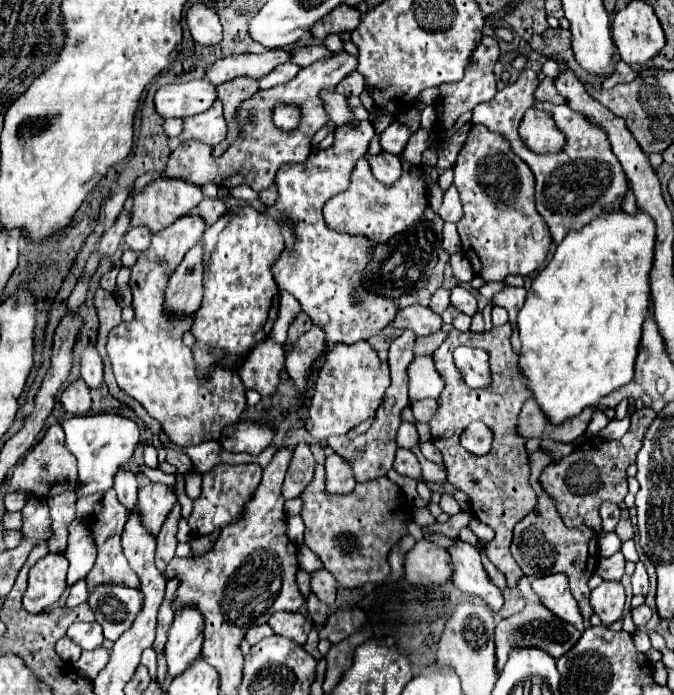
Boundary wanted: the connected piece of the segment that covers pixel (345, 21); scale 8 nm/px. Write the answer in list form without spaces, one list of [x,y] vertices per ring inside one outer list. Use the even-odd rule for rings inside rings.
[[[340,5],[340,9],[334,9],[330,13],[330,17],[324,17],[324,21],[318,21],[312,27],[312,33],[318,39],[326,39],[332,33],[342,35],[344,31],[354,31],[360,25],[360,19],[362,17],[360,17],[358,9],[348,7],[348,5]]]

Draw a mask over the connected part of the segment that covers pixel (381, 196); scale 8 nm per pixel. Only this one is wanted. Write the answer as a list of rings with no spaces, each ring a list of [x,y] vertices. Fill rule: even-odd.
[[[366,157],[358,159],[358,163],[352,171],[348,189],[338,193],[324,205],[326,223],[336,231],[350,233],[350,235],[362,235],[374,243],[388,241],[388,237],[404,231],[412,221],[416,221],[424,213],[424,209],[428,205],[428,191],[424,191],[424,181],[420,181],[420,177],[416,177],[414,165],[404,163],[402,169],[404,169],[404,175],[400,177],[400,181],[396,185],[386,187],[386,185],[380,185],[372,177],[368,159]]]

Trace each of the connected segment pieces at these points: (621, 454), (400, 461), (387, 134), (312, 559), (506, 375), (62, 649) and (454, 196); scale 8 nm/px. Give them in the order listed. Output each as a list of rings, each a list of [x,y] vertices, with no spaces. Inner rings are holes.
[[[640,409],[632,415],[632,423],[628,433],[618,441],[608,441],[602,437],[590,437],[582,441],[574,453],[568,457],[556,461],[548,469],[544,469],[540,483],[544,483],[544,489],[554,497],[560,517],[568,527],[576,525],[588,525],[594,531],[602,529],[602,521],[598,515],[598,509],[604,501],[620,505],[628,493],[626,483],[626,469],[630,463],[636,461],[636,455],[640,451],[640,445],[644,441],[644,433],[656,419],[656,413],[652,409]]]
[[[398,449],[396,459],[394,459],[394,469],[398,469],[400,475],[422,481],[422,469],[420,469],[420,463],[418,463],[418,459],[416,459],[416,455],[412,451]]]
[[[392,123],[390,127],[386,127],[380,135],[380,145],[386,153],[392,153],[392,155],[400,155],[400,151],[406,147],[408,143],[408,137],[410,137],[410,131],[406,125],[402,123]]]
[[[302,545],[298,549],[298,563],[300,563],[300,569],[304,569],[308,575],[312,575],[313,572],[323,568],[323,564],[319,557],[306,545]]]
[[[504,323],[500,327],[492,327],[492,331],[484,333],[472,333],[472,331],[456,331],[452,329],[446,337],[446,341],[434,351],[434,365],[440,377],[444,379],[444,391],[440,393],[438,409],[436,415],[430,419],[430,429],[432,429],[432,443],[440,449],[444,457],[444,467],[448,471],[448,481],[470,495],[472,499],[472,513],[476,519],[486,523],[494,533],[494,541],[486,545],[486,555],[488,559],[506,575],[508,587],[516,587],[518,581],[524,577],[522,569],[516,565],[514,557],[510,555],[510,541],[512,541],[512,529],[514,525],[526,517],[534,505],[536,505],[536,493],[530,487],[530,455],[526,449],[528,437],[518,433],[518,413],[532,397],[530,387],[526,385],[528,381],[524,379],[520,365],[518,365],[518,355],[512,349],[510,343],[512,327],[510,323]],[[460,345],[466,347],[480,347],[490,355],[492,361],[492,371],[494,371],[494,383],[492,389],[468,389],[464,379],[460,377],[458,369],[454,369],[452,361],[452,351]],[[472,421],[482,421],[492,429],[492,449],[486,455],[474,455],[468,453],[460,445],[460,435],[462,431],[472,423]]]
[[[62,637],[58,643],[56,643],[56,653],[66,661],[66,663],[76,663],[80,659],[80,653],[82,649],[68,637]]]
[[[454,185],[444,193],[444,201],[442,201],[438,213],[444,221],[450,221],[450,223],[458,223],[462,219],[462,205],[460,205],[458,191]]]

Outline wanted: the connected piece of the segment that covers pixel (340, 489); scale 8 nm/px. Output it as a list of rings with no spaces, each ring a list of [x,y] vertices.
[[[340,455],[326,457],[326,489],[330,493],[350,493],[356,485],[352,467]]]

